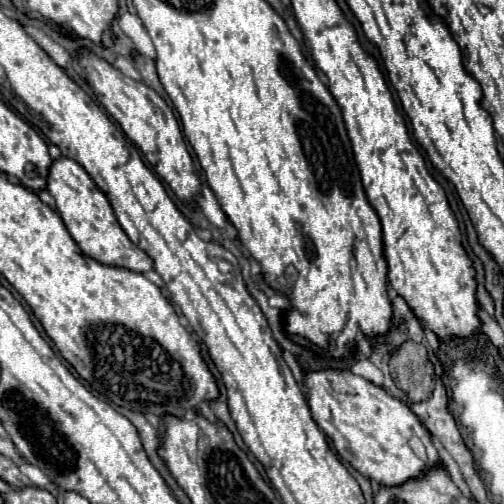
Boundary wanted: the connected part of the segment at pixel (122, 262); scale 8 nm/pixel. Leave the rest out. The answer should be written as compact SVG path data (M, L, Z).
M60 157L52 161L46 177L46 189L50 187L50 195L56 201L56 211L60 213L68 233L76 241L76 245L82 249L84 255L104 263L104 265L116 265L116 267L126 267L130 271L144 273L152 269L152 259L136 247L120 223L116 221L116 215L106 199L106 195L94 185L90 175L72 159Z

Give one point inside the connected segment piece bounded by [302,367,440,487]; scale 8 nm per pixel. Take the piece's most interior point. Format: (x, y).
(370, 429)

